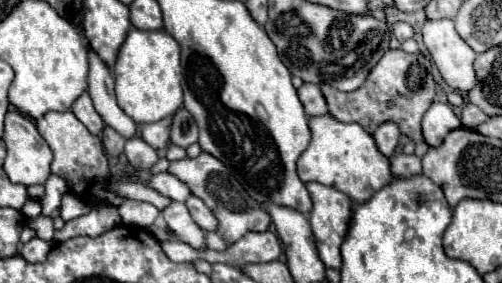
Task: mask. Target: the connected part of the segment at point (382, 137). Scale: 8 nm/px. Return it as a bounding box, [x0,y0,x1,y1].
[372,123,400,157]

